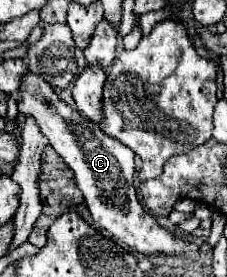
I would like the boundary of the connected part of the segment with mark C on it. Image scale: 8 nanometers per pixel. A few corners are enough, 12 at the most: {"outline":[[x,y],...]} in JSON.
{"outline":[[34,73],[18,113],[34,117],[74,171],[92,219],[138,255],[198,261],[146,213],[134,151]]}

